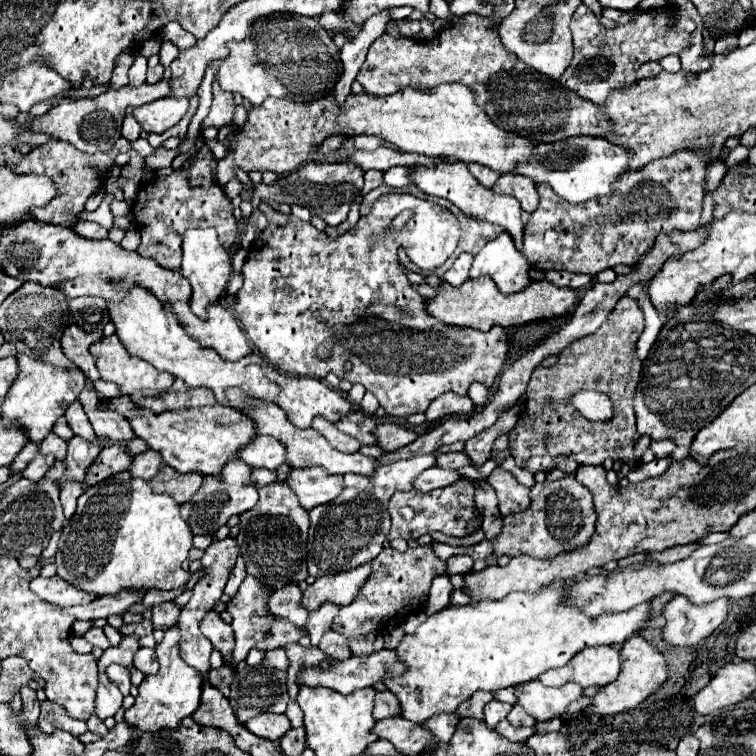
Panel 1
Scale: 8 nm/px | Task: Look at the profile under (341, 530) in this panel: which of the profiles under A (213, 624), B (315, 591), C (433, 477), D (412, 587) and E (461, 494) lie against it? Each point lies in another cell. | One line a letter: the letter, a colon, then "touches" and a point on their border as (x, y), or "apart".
A: apart
B: touches (343, 571)
C: touches (420, 473)
D: touches (377, 555)
E: touches (388, 511)

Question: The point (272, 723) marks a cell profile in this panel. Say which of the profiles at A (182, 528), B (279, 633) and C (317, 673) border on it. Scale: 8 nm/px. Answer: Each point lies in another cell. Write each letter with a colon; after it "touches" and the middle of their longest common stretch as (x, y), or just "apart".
A: apart
B: apart
C: apart

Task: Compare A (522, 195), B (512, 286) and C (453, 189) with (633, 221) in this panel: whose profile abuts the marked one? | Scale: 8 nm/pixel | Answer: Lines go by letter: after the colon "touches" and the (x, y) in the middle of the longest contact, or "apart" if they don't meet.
A: touches (538, 199)
B: touches (527, 258)
C: touches (522, 237)

